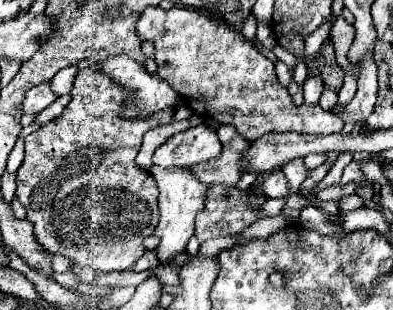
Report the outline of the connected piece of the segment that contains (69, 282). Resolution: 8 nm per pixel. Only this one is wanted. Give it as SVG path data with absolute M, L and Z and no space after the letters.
M71 270L64 273L54 273L51 279L54 279L54 281L66 288L73 288L80 284L79 280Z

